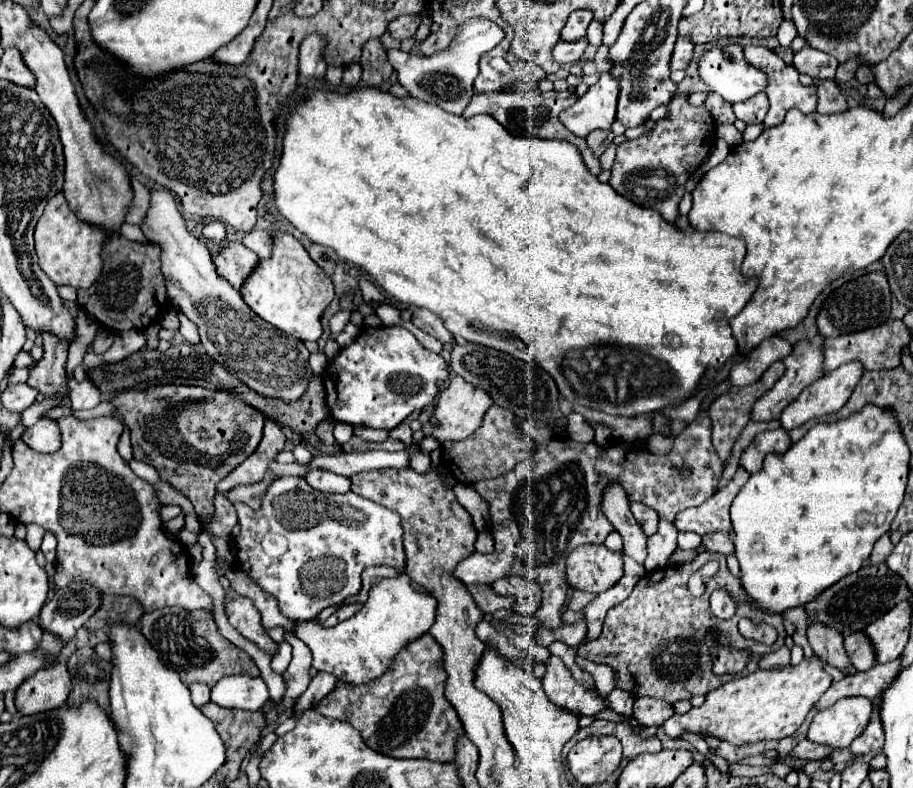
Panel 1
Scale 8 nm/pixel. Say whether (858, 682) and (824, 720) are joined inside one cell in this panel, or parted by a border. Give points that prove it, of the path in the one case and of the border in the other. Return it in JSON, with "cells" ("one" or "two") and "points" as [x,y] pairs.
{"cells":"two","points":[[818,710],[828,709],[839,699],[847,697],[861,696],[876,701]]}

